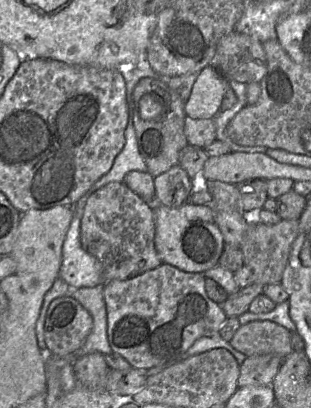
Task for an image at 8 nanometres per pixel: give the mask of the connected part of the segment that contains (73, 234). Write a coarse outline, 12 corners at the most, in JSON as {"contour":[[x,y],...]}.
{"contour":[[76,203],[62,248],[60,277],[73,288],[104,283],[101,263],[82,248]]}

